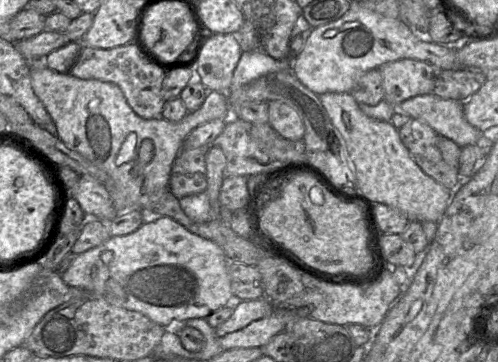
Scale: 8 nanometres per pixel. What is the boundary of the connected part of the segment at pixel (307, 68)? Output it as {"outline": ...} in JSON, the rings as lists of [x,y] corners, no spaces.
{"outline":[[[350,9],[344,16],[342,16],[338,20],[330,22],[326,25],[314,28],[311,31],[309,37],[307,38],[303,50],[298,56],[295,56],[295,58],[290,55],[290,46],[289,46],[289,57],[287,60],[290,62],[290,66],[292,66],[292,72],[295,74],[298,80],[305,87],[307,87],[309,90],[311,90],[315,94],[322,95],[328,92],[333,92],[333,93],[350,92],[350,90],[356,83],[357,79],[361,77],[362,75],[364,75],[369,70],[378,69],[385,63],[393,62],[393,61],[400,60],[400,59],[413,59],[413,60],[423,61],[423,62],[430,64],[431,66],[433,66],[434,68],[438,70],[465,69],[465,68],[457,67],[456,51],[457,50],[454,50],[453,48],[448,48],[448,47],[445,47],[443,45],[440,45],[434,42],[426,42],[426,41],[421,40],[413,33],[411,28],[406,23],[404,23],[403,21],[399,19],[388,18],[381,14],[373,12],[369,9]]]}

